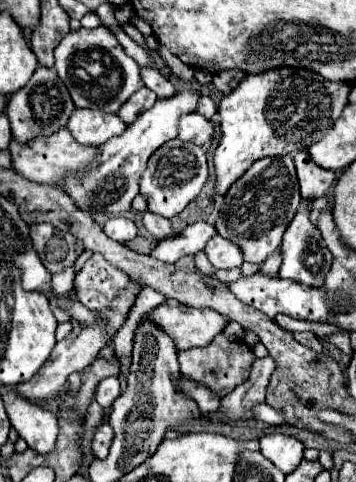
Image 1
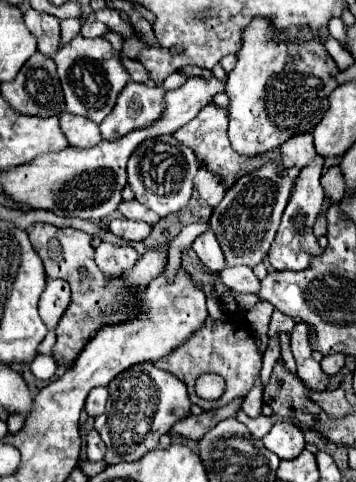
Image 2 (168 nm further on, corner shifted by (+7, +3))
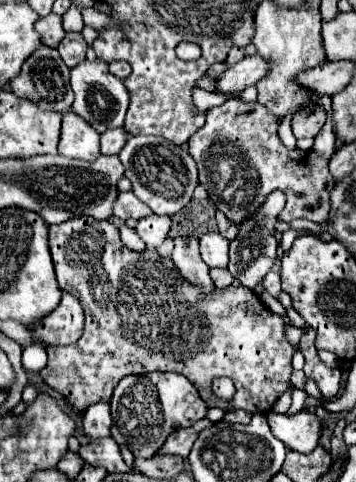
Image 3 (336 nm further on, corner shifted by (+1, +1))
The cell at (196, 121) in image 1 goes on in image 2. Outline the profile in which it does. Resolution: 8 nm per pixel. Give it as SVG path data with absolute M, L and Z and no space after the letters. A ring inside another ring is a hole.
M208 104L204 106L198 116L194 120L190 120L188 124L184 124L182 128L178 128L174 132L174 138L180 144L186 144L188 148L192 148L196 152L196 158L200 164L204 164L210 172L218 172L218 178L222 180L224 188L230 188L240 176L248 174L248 172L256 172L256 168L262 168L268 162L274 162L280 172L286 172L286 166L280 160L280 152L268 152L264 156L236 156L236 152L232 152L230 140L226 136L226 128L228 128L228 110L220 108L216 104Z

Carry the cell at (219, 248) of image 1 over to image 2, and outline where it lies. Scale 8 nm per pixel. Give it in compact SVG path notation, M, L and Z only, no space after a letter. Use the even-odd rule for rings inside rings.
M208 230L206 234L198 236L192 244L192 250L196 252L196 256L200 258L200 262L204 266L208 266L212 272L220 272L226 268L226 262L224 262L224 254L222 254L222 248L214 236L212 230Z

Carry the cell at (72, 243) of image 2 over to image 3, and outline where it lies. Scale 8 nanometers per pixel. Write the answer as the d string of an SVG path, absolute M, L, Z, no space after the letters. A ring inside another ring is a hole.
M72 218L72 220L66 220L62 224L56 224L56 226L50 226L50 232L48 232L48 246L50 246L50 254L52 254L52 262L54 262L54 268L56 268L56 278L58 278L58 284L64 292L70 292L74 294L82 308L84 308L84 316L86 316L86 326L84 326L84 332L82 336L70 344L70 346L50 346L46 348L48 352L48 364L44 370L40 370L40 376L42 380L54 388L56 392L64 394L68 398L70 404L74 404L78 410L86 410L88 406L92 406L94 402L98 400L110 400L112 396L112 390L114 386L120 382L122 376L128 376L128 374L144 374L144 372L178 372L178 374L184 374L200 392L200 398L206 402L208 408L216 406L216 408L222 408L222 410L236 410L236 408L242 408L250 414L264 414L264 412L270 412L274 402L278 400L278 396L286 390L288 382L290 382L290 374L292 374L292 352L294 348L288 344L286 336L282 338L280 332L284 332L284 320L282 316L270 312L262 302L260 298L254 298L252 290L246 290L244 286L228 286L224 290L212 290L212 294L204 296L204 298L198 298L198 294L194 294L194 290L190 290L190 286L186 286L186 282L182 282L182 278L178 278L178 270L174 270L174 264L170 262L170 258L160 258L154 250L144 250L144 252L132 252L132 250L126 250L120 242L118 242L118 228L108 222L108 220L94 220L94 218ZM218 376L228 376L234 386L236 386L236 394L230 402L222 402L218 398L212 396L212 390L210 390L210 384L214 378Z

